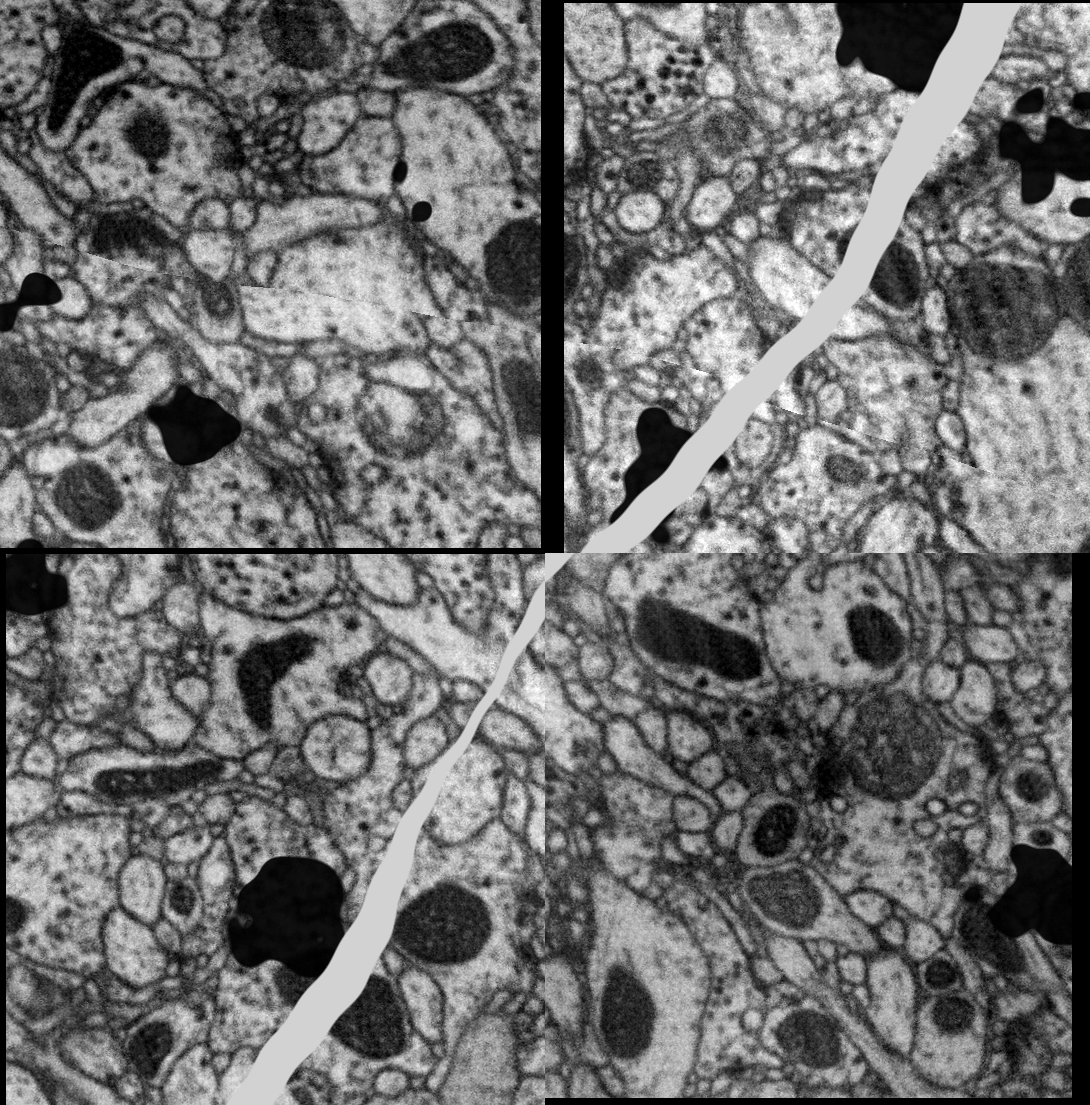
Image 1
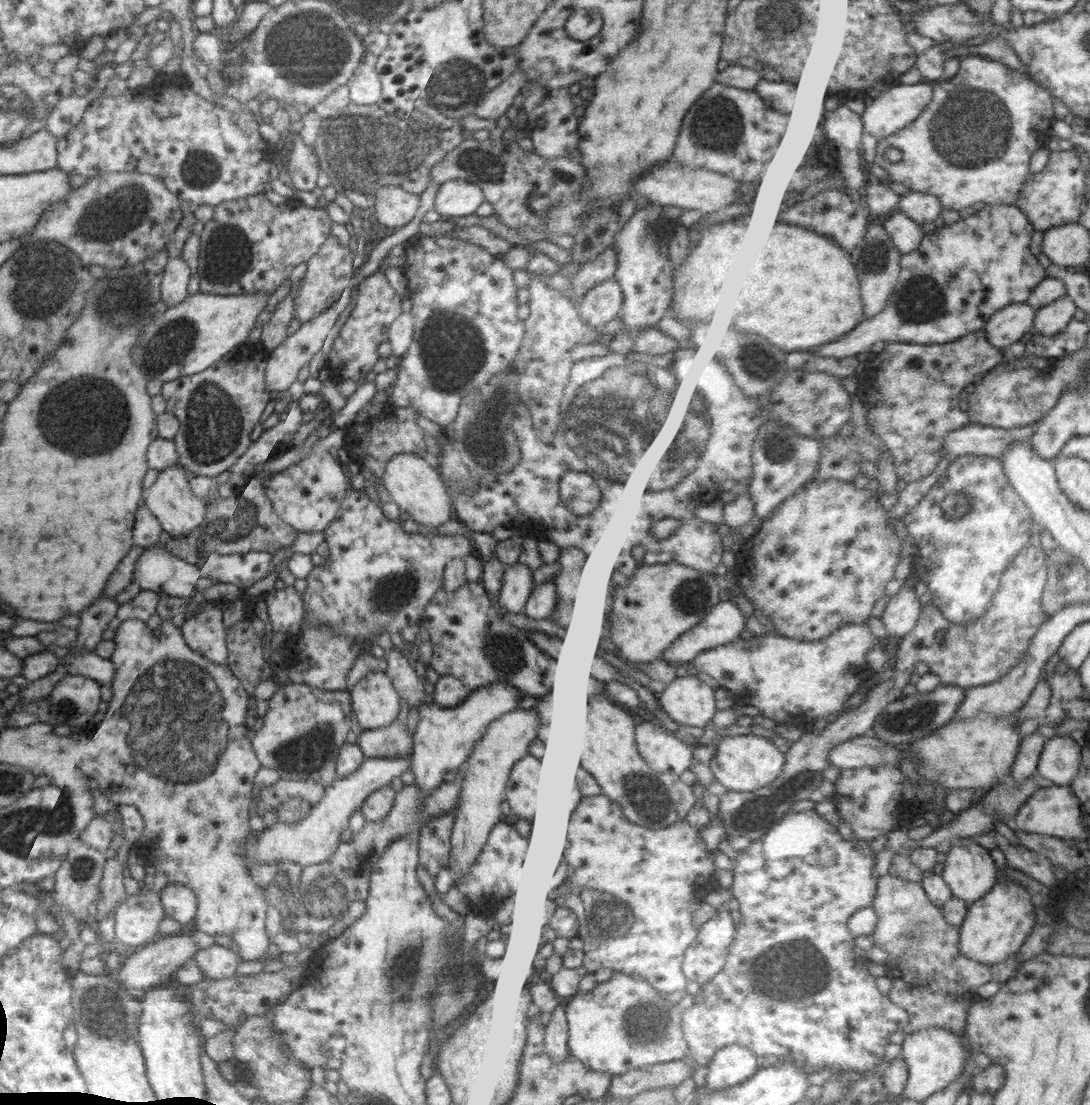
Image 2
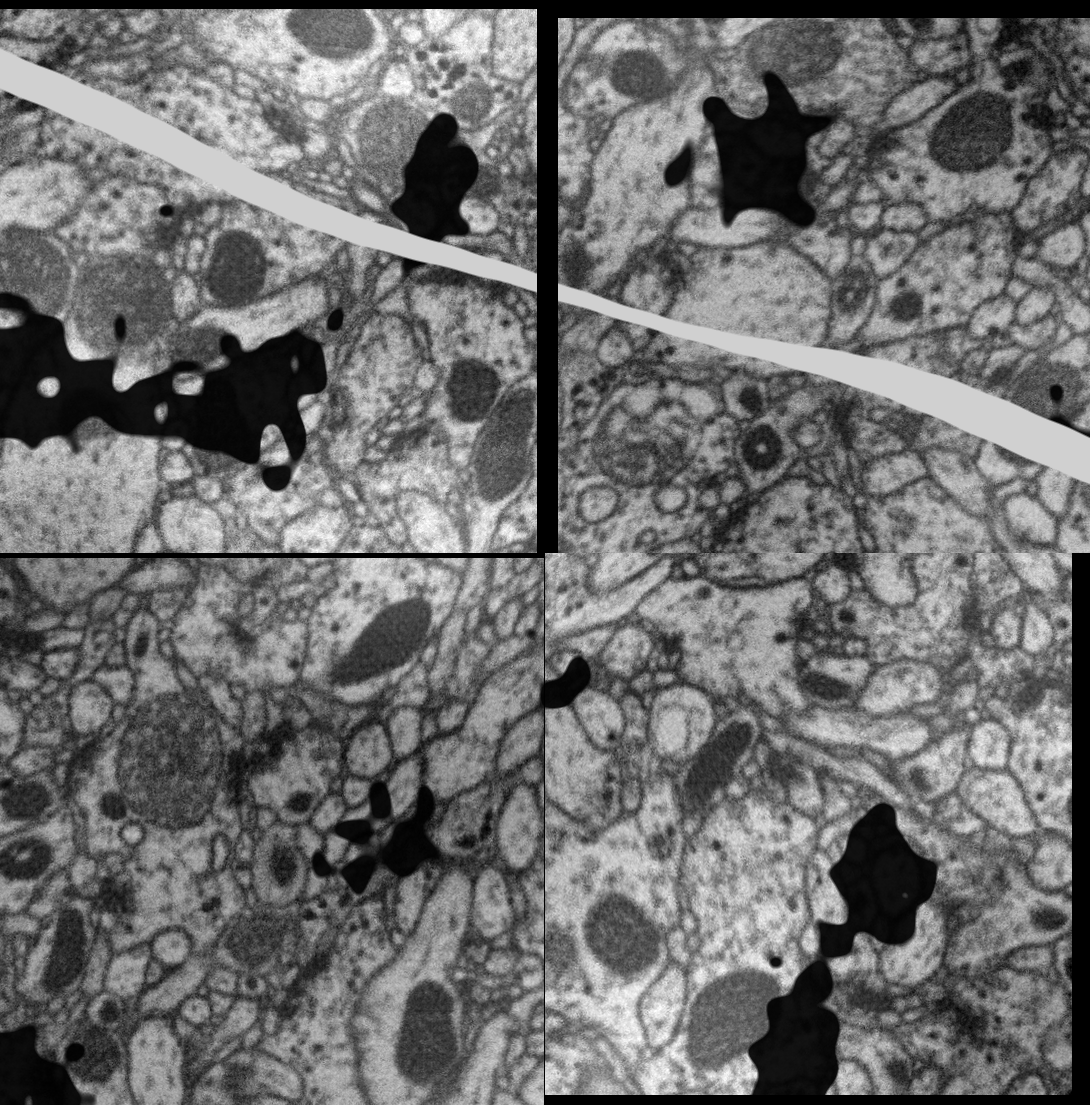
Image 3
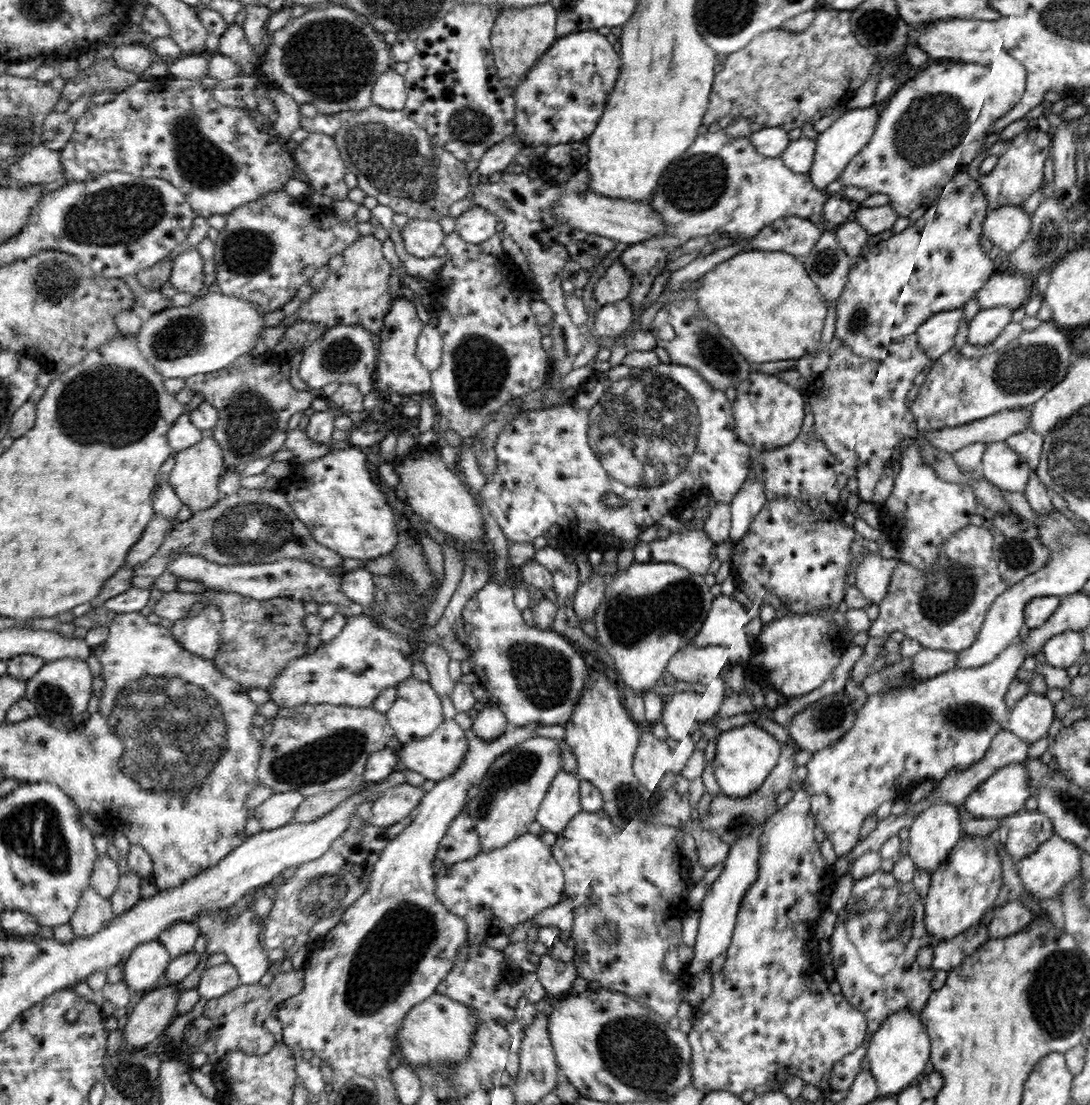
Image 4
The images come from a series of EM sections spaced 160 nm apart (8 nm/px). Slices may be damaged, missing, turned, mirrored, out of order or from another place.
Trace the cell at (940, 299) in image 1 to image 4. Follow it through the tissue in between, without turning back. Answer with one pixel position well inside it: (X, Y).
(190, 276)

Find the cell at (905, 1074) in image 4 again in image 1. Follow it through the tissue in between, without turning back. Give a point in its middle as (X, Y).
(189, 1093)

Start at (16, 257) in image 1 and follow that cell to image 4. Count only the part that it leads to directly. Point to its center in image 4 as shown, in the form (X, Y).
(986, 326)

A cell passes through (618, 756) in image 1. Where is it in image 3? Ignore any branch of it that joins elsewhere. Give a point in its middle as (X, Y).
(405, 788)

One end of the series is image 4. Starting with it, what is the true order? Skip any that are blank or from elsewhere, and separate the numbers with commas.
4, 2, 3, 1

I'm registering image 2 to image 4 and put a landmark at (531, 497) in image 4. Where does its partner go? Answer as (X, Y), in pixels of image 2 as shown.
(493, 477)

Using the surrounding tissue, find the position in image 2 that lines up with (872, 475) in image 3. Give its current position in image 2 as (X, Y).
(917, 456)

